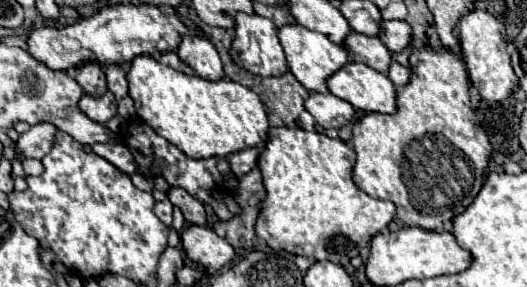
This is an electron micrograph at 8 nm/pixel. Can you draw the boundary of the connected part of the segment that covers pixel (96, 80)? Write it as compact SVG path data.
M84 62L84 66L76 66L76 70L70 70L68 74L90 96L102 96L108 90L104 70L102 70L102 66L96 66L96 62Z

